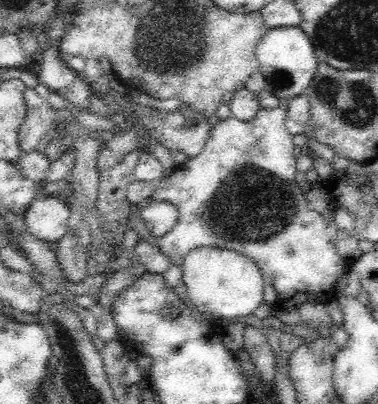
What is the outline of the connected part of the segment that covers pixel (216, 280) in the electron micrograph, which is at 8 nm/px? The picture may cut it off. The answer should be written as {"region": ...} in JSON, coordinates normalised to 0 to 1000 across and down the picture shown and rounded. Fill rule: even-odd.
{"region":[[[529,611],[508,619],[479,656],[484,663],[484,705],[495,715],[497,745],[532,772],[556,772],[571,785],[630,787],[667,780],[667,772],[696,748],[696,678],[683,658],[619,624],[569,611]]]}

